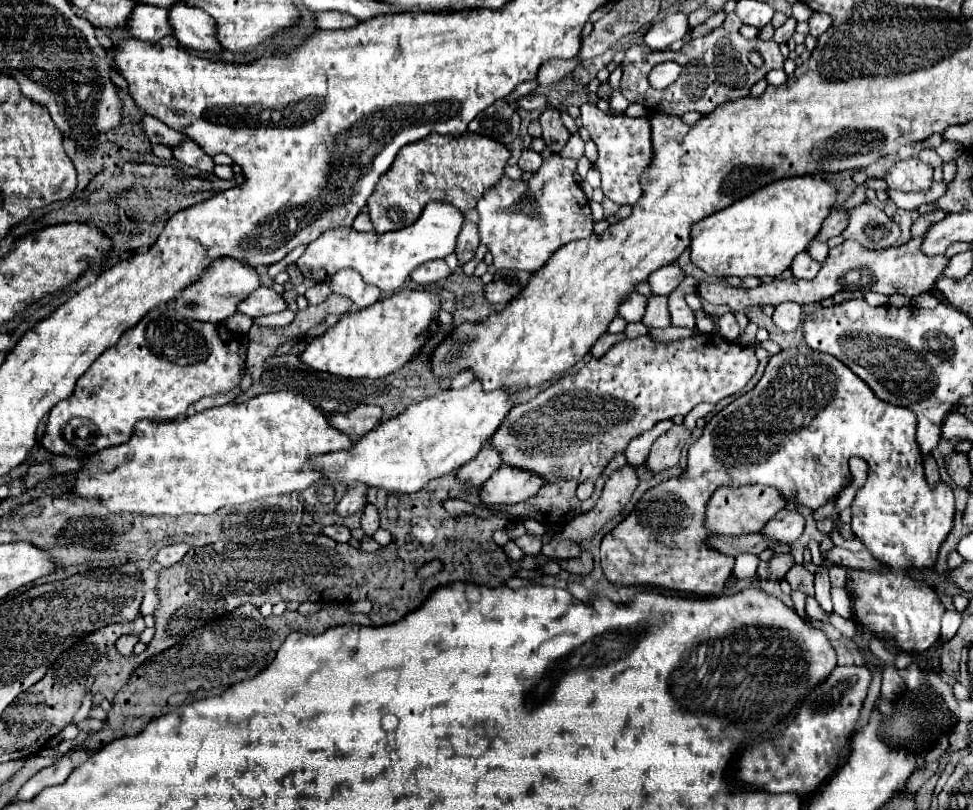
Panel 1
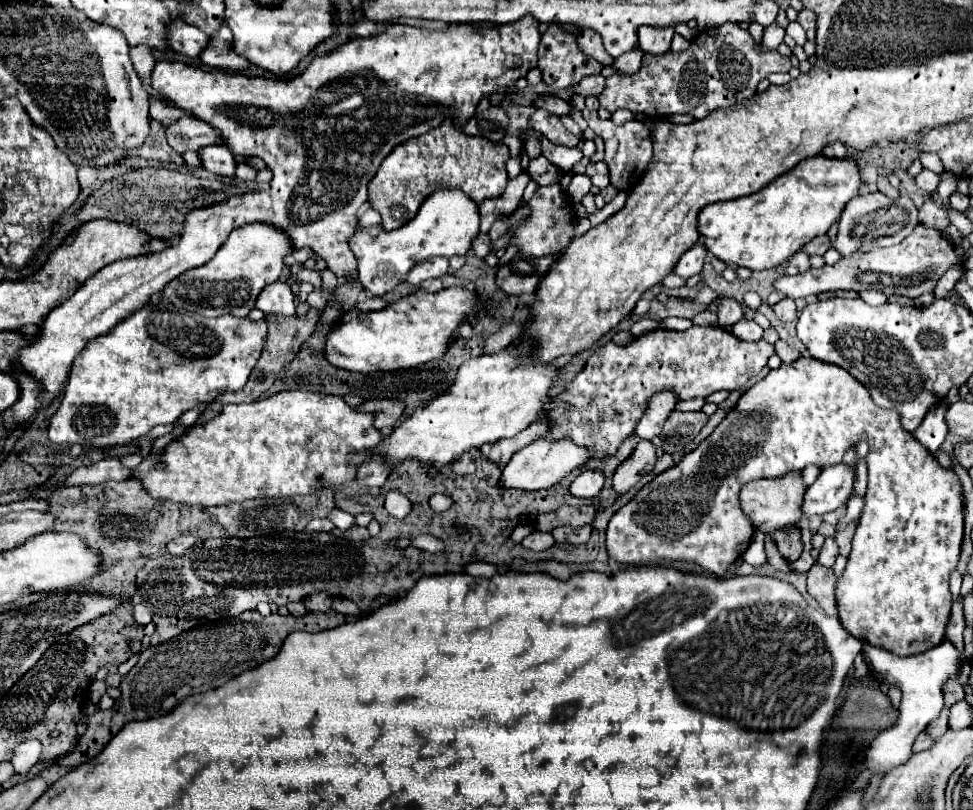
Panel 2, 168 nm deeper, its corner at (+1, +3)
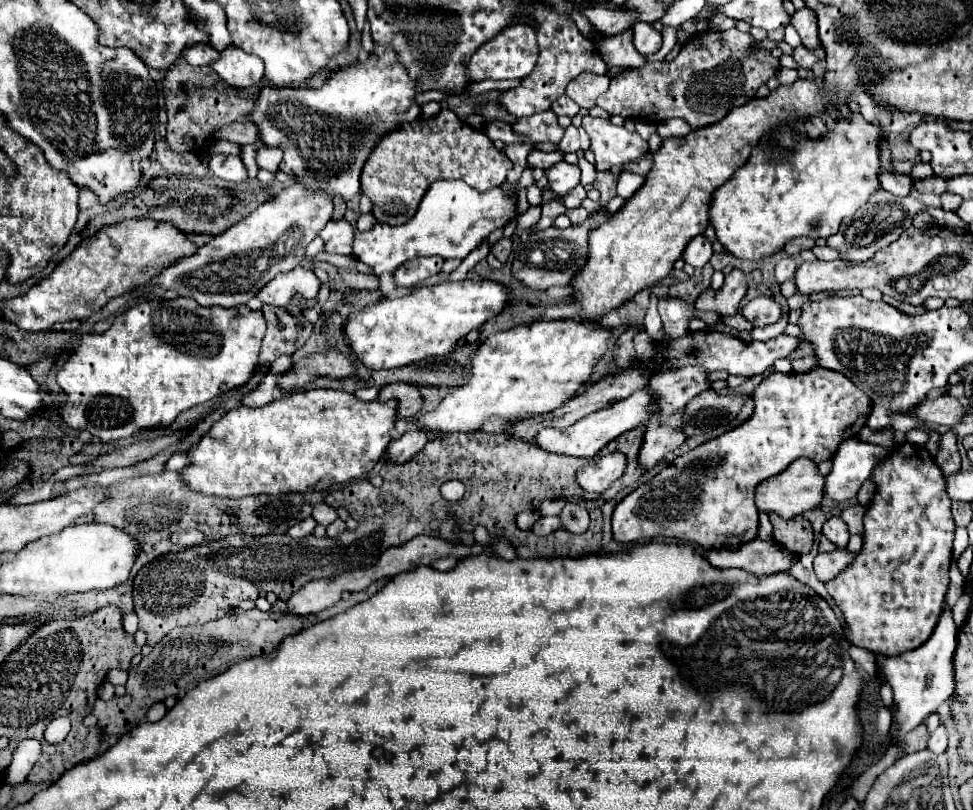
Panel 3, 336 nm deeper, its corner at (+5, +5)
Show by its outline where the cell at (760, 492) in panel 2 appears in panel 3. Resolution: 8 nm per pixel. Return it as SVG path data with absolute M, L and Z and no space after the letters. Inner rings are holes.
M798 458L778 476L772 476L772 478L760 482L756 486L754 502L756 502L756 508L760 512L776 514L782 520L790 520L792 516L804 514L806 510L812 510L814 506L818 506L822 502L822 484L824 484L824 478L818 474L816 464L812 460Z

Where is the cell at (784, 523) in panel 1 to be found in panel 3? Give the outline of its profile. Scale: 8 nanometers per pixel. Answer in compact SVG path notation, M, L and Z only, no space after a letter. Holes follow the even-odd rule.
M850 438L840 444L832 458L832 468L824 478L824 496L842 504L858 494L864 480L868 480L874 464L886 458L890 448L878 448Z

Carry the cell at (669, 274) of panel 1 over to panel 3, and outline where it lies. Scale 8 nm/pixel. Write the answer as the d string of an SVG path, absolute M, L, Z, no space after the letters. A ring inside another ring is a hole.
M702 234L690 240L690 244L682 254L682 260L694 268L702 268L704 264L708 264L710 258L712 258L712 244Z

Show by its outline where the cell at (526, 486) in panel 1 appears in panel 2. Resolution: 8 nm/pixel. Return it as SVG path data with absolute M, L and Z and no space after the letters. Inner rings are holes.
M560 438L556 442L552 440L536 440L530 446L522 448L512 456L512 460L506 464L500 484L504 488L522 488L522 490L542 490L558 484L566 474L570 474L574 468L582 466L586 460L592 458L592 450L586 450L584 446L578 446L572 442L572 438Z

